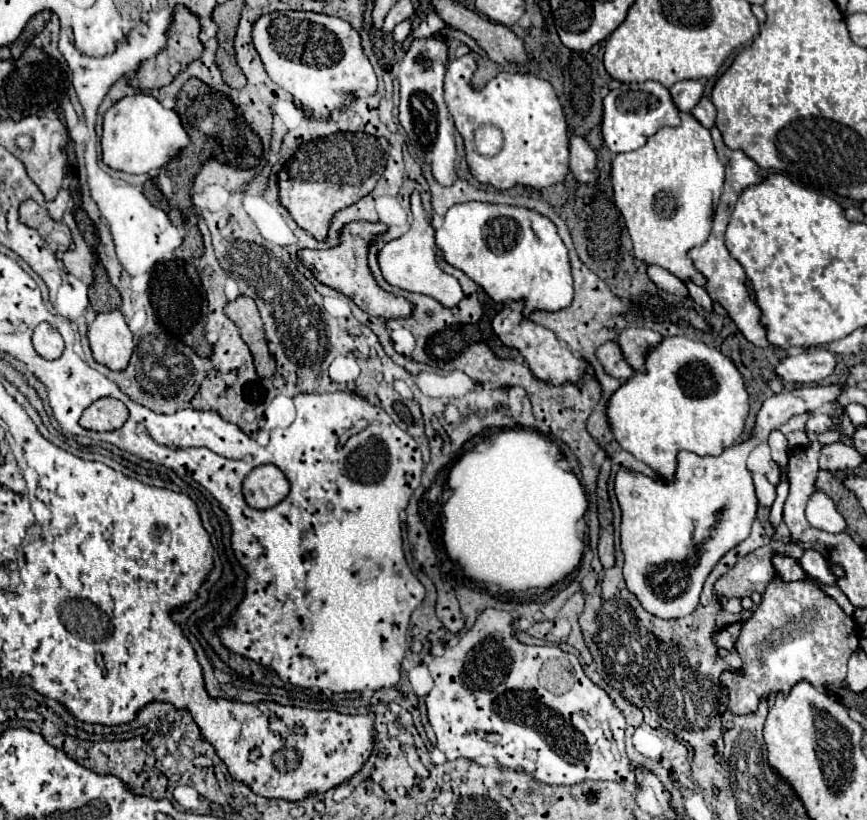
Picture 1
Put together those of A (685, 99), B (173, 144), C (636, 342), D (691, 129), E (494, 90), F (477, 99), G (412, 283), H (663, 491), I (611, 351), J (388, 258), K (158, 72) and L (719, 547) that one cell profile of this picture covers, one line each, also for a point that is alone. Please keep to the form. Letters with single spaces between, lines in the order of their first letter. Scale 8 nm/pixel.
A
B
C
D
E F
G J
H L
I
K

